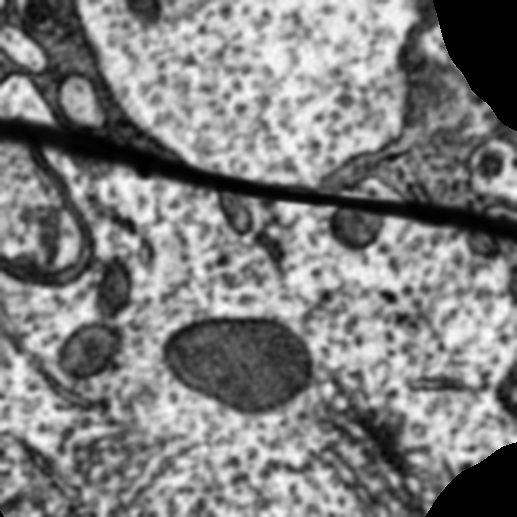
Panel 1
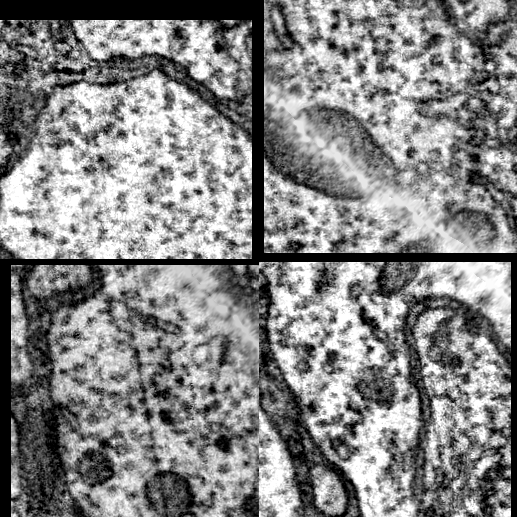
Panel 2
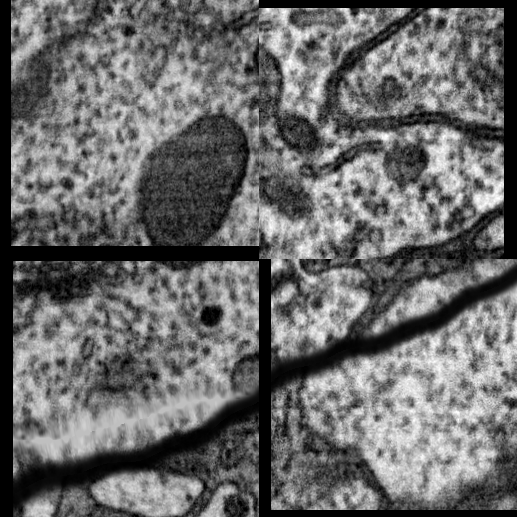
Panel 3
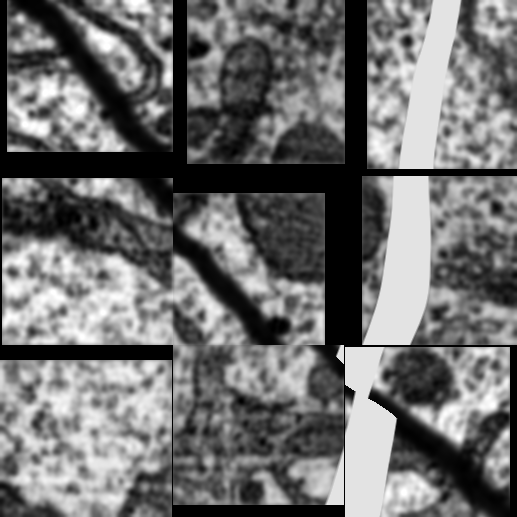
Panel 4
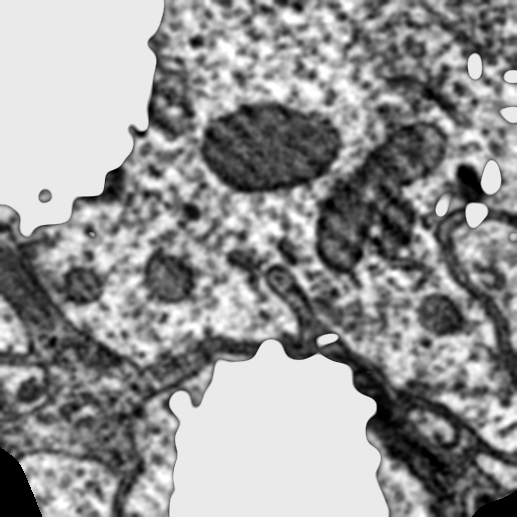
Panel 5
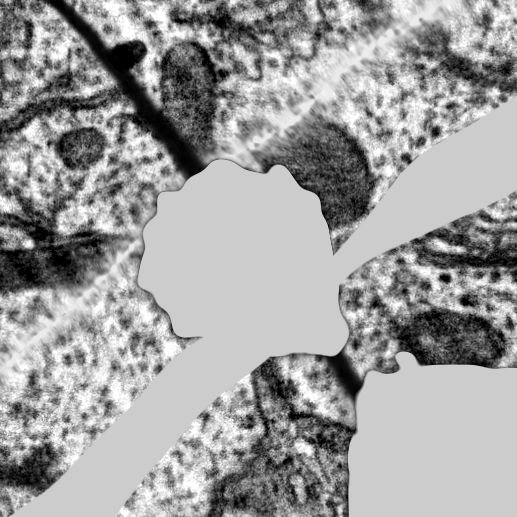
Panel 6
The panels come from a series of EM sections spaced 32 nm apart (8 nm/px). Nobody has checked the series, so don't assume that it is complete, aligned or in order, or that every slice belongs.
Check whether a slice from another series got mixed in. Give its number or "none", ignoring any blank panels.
none

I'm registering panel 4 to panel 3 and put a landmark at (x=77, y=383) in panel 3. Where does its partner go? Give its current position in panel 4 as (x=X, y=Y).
(x=459, y=381)

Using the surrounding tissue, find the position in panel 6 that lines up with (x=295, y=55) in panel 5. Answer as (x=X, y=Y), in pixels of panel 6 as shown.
(x=360, y=74)

